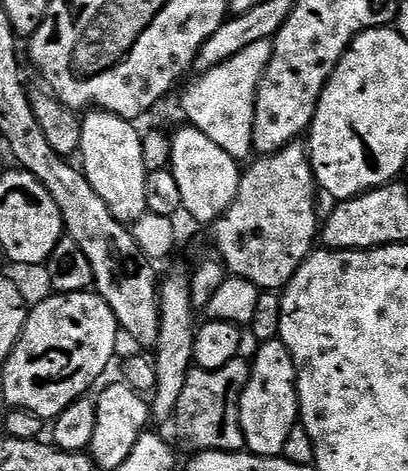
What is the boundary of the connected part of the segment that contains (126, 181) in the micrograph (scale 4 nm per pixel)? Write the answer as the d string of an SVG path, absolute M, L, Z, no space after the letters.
M89 111L81 117L82 141L79 150L80 168L85 174L87 183L95 187L95 192L99 194L99 199L107 203L107 211L115 215L122 225L132 226L149 213L147 207L147 179L149 173L146 172L143 163L143 133L137 130L138 127L134 122L123 119L114 113L104 111Z

